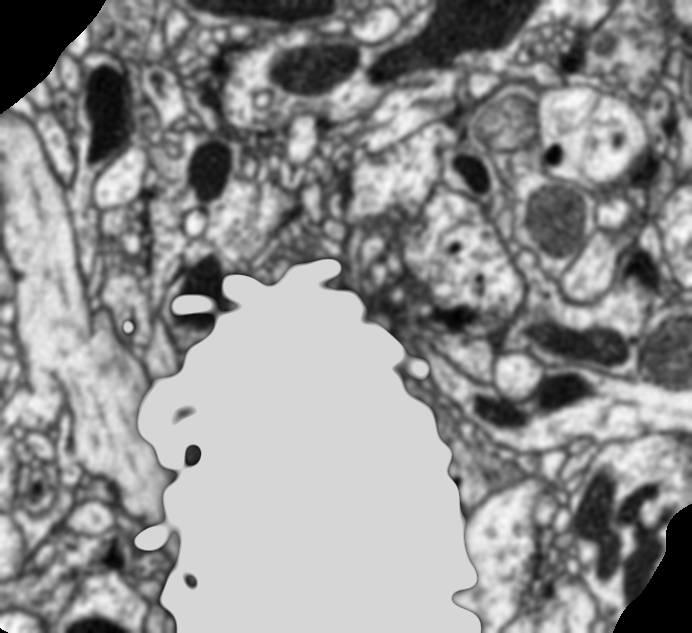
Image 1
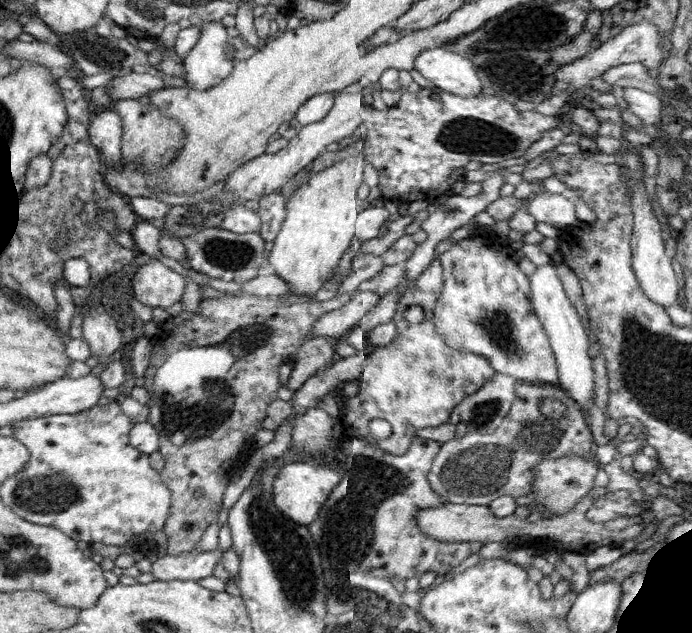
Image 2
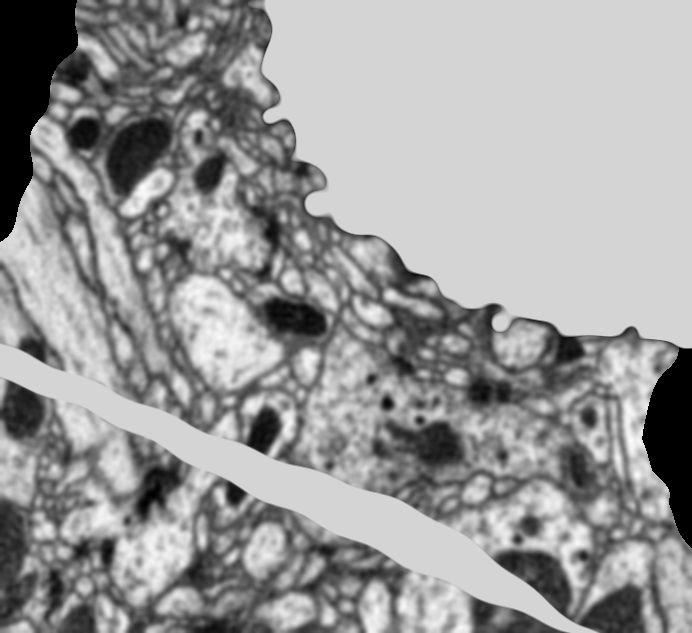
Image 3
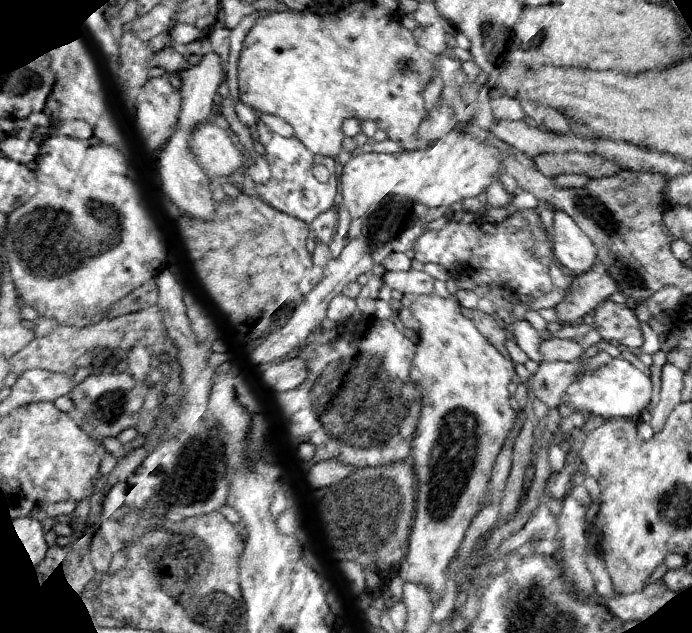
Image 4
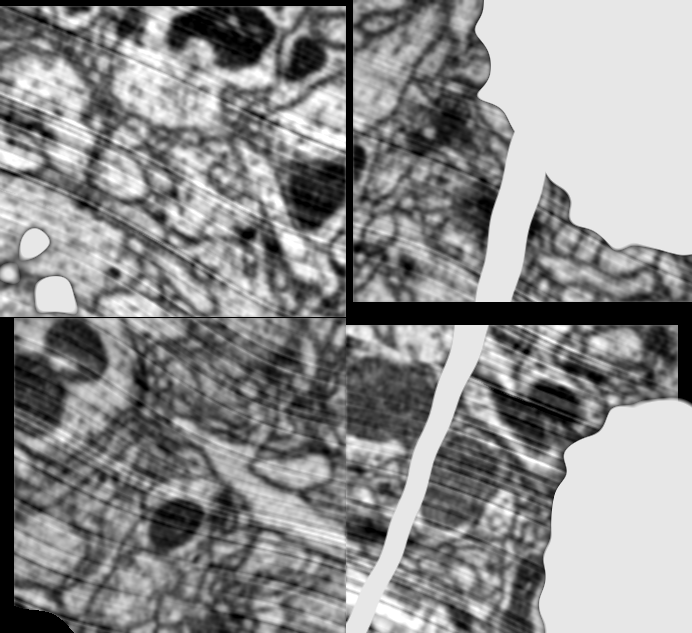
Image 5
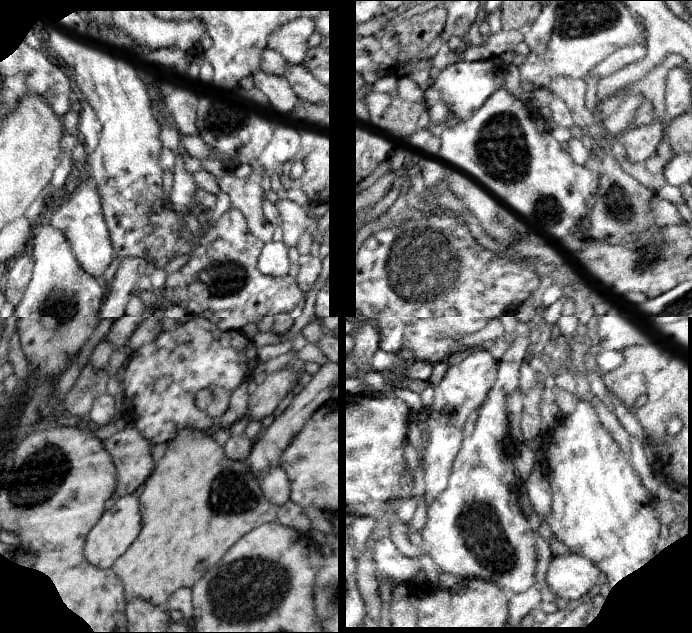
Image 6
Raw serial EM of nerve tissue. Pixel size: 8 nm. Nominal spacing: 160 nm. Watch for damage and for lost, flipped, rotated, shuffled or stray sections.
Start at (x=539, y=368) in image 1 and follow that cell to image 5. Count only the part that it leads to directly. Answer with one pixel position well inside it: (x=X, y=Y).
(x=307, y=469)

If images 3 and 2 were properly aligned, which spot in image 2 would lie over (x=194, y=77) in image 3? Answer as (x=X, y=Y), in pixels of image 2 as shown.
(x=609, y=124)

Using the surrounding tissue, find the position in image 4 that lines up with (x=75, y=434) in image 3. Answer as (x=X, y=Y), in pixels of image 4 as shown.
(x=464, y=75)

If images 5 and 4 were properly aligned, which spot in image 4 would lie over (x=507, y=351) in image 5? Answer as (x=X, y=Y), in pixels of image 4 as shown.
(x=508, y=412)

